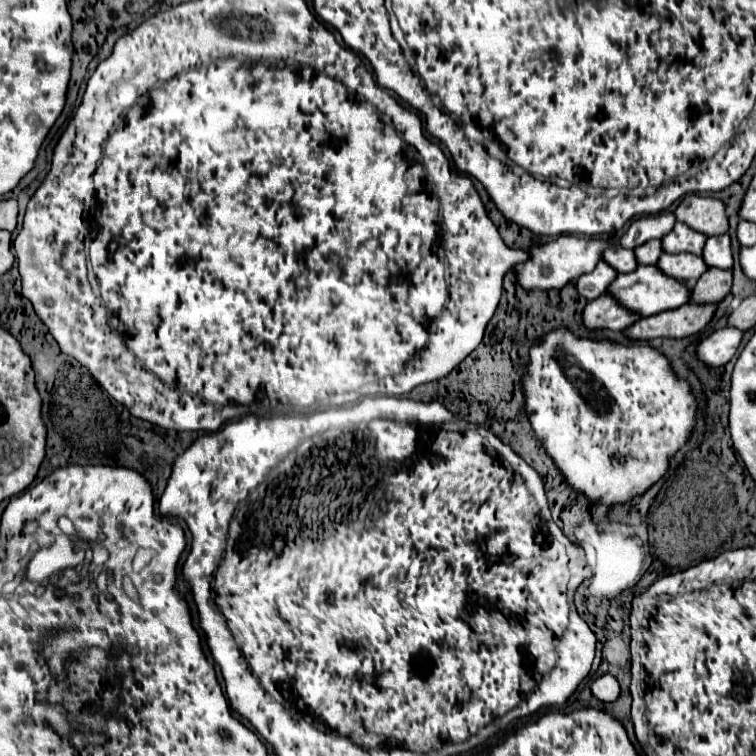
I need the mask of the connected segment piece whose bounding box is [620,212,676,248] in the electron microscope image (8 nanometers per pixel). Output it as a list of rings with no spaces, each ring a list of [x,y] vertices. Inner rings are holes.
[[[662,212],[656,216],[646,216],[638,218],[630,224],[628,232],[620,238],[620,244],[624,248],[638,248],[640,244],[652,240],[652,238],[662,238],[666,236],[676,224],[674,212]]]

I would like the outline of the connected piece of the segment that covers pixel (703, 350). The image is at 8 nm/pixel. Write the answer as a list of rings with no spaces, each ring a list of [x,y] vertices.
[[[732,326],[716,330],[698,344],[698,358],[708,366],[722,366],[736,354],[742,336],[744,332]]]

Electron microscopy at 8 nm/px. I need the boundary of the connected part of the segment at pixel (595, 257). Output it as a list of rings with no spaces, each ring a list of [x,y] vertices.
[[[560,236],[548,244],[536,246],[530,250],[530,260],[516,266],[518,282],[528,290],[548,290],[548,288],[562,288],[566,282],[576,280],[580,274],[592,272],[598,262],[602,262],[602,254],[606,248],[614,246],[610,240],[596,240],[596,238],[576,238],[576,236]]]

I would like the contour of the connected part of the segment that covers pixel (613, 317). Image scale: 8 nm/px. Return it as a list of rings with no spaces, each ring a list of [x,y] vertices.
[[[604,292],[596,300],[588,302],[584,308],[584,324],[586,328],[608,328],[608,330],[626,330],[642,316],[632,312],[610,294]]]

